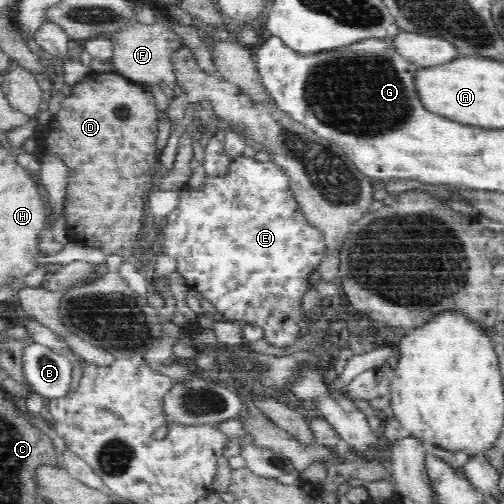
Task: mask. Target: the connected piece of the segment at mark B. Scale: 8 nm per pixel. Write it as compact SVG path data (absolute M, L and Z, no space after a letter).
M28 341L22 350L24 379L36 394L49 400L59 400L70 392L72 363L42 344Z

